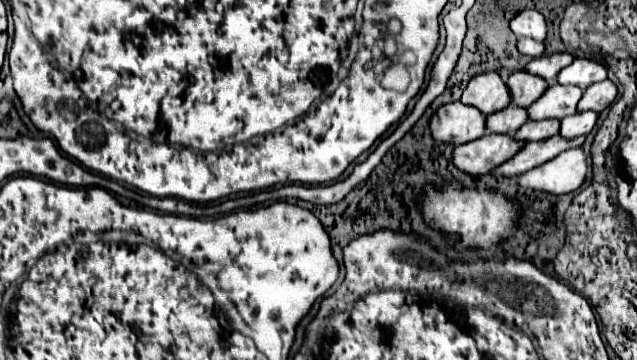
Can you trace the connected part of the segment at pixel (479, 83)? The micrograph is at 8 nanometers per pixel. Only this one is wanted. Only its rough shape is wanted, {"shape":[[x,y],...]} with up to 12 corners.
{"shape":[[498,73],[472,77],[460,103],[490,115],[508,107]]}

